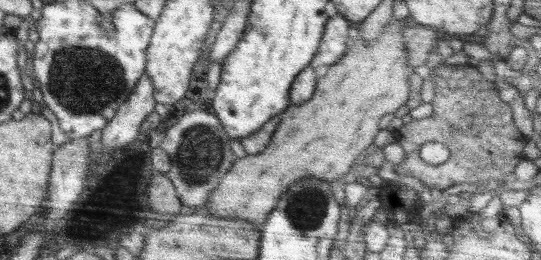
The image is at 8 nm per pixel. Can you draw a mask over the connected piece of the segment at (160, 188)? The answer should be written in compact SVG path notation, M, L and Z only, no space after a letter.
M155 173L150 180L148 196L151 209L156 213L177 216L185 211L172 182L164 174Z

